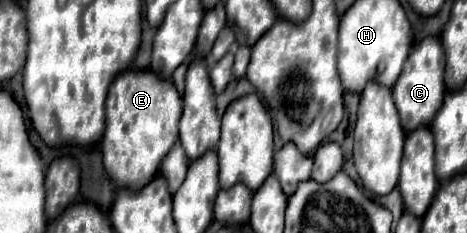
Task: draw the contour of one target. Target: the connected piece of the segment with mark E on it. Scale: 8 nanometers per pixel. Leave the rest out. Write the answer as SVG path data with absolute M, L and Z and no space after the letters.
M124 70L110 84L106 128L102 134L104 168L120 188L138 188L158 172L162 158L178 140L182 100L172 80L152 70Z

